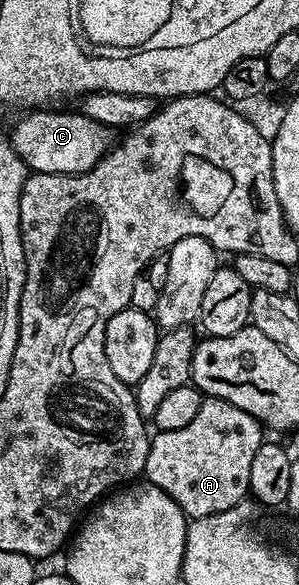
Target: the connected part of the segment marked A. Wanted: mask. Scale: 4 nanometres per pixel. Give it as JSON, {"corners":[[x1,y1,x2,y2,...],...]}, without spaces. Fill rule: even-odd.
{"corners":[[203,399,200,414,181,430,153,433,145,479,168,494,187,518,232,510,250,491,252,460,264,441,263,425,232,402]]}

